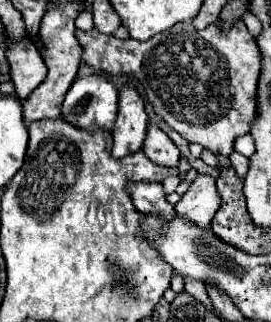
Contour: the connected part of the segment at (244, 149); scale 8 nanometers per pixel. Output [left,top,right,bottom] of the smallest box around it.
[234,134,255,157]

